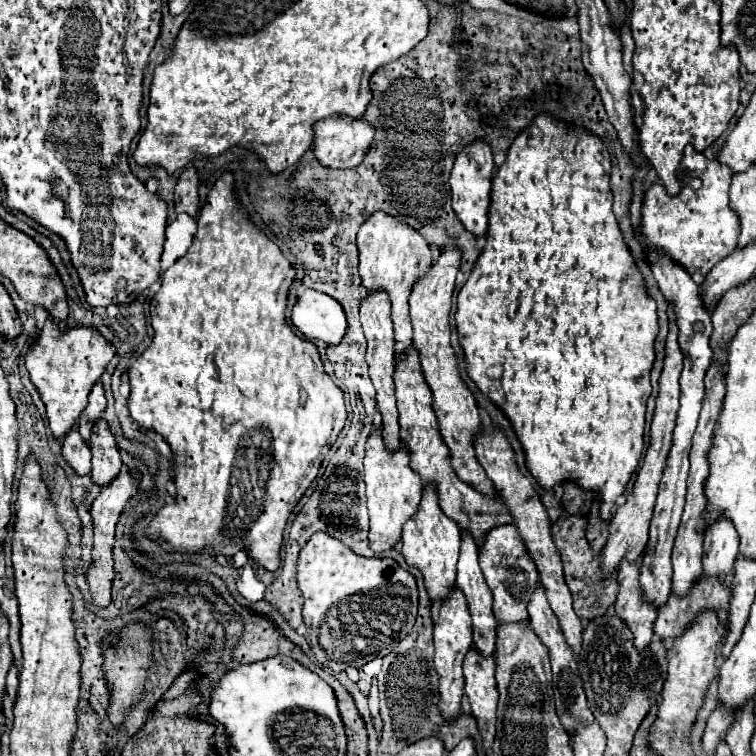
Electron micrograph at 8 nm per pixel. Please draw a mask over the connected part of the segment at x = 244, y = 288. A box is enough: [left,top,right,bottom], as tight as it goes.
[128,173,346,571]

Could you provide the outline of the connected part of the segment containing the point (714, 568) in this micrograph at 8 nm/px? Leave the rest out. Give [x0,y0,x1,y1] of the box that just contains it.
[704,515,740,583]

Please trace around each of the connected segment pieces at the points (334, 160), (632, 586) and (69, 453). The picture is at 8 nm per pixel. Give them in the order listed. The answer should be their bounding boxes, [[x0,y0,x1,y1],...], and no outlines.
[[314,115,376,169],[614,559,658,649],[62,427,90,475]]

